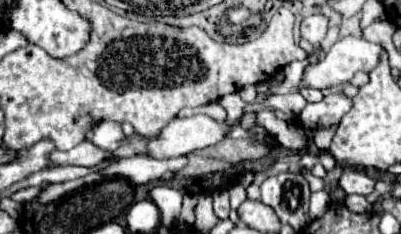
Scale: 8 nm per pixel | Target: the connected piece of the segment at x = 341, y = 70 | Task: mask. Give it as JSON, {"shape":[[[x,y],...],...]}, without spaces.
{"shape":[[[344,37],[332,45],[330,53],[322,61],[310,65],[304,71],[302,87],[326,89],[344,85],[352,79],[354,73],[370,73],[372,69],[376,69],[380,63],[380,55],[380,45],[370,43],[362,37]]]}

